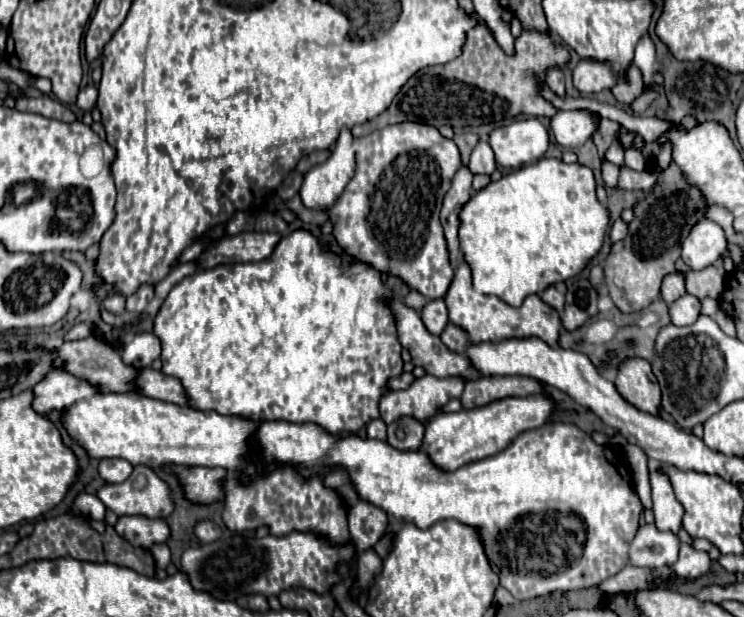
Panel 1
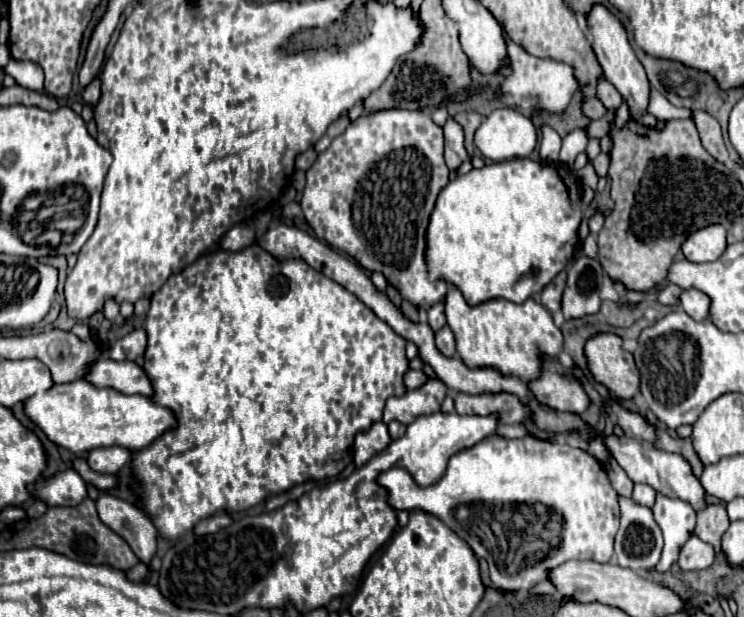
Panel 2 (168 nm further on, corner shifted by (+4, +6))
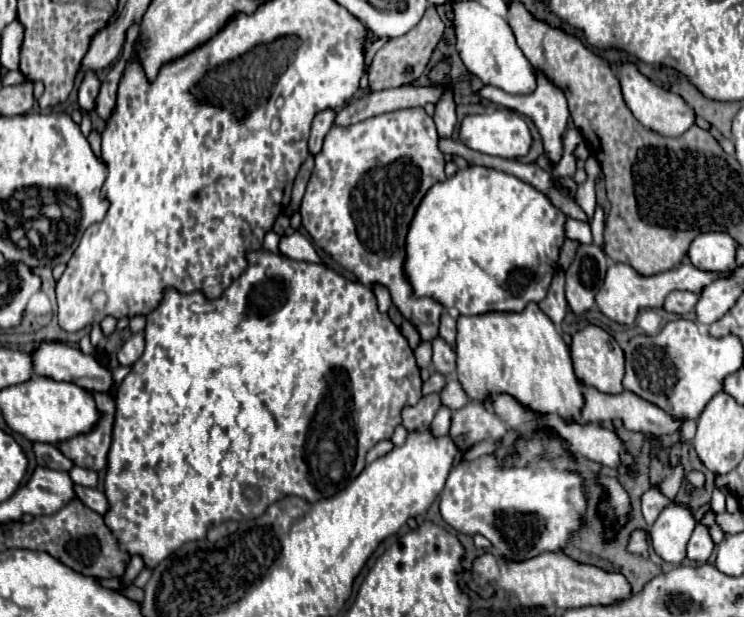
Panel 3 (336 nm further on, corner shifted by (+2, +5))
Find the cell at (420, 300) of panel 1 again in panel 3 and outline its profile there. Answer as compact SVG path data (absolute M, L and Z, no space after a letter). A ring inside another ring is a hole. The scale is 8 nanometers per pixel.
M404 321L404 323L402 323L400 331L402 331L402 335L406 337L406 341L410 343L410 347L412 347L412 349L416 349L416 347L418 347L418 343L420 343L420 335L418 335L418 331L416 331L408 321Z

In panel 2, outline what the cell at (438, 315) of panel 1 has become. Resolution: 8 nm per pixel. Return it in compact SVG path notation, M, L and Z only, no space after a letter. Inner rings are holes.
M438 302L438 304L430 306L430 308L426 310L426 314L428 314L428 324L430 324L430 328L432 328L434 332L436 332L436 330L440 330L440 328L446 324L444 304L442 304L442 302Z

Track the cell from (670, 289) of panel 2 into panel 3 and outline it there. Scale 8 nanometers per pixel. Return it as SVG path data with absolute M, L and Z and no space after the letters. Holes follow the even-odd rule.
M672 291L666 301L664 301L664 309L668 313L678 313L678 315L684 315L688 311L694 309L696 301L698 301L698 293L692 293L692 291Z

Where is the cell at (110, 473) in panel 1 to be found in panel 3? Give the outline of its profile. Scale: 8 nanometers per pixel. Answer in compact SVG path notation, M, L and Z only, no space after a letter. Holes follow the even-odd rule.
M94 391L92 397L100 409L100 425L96 425L92 433L84 433L84 437L72 437L72 441L64 441L64 445L58 445L58 449L64 453L64 457L72 457L74 465L102 471L106 467L106 455L112 441L114 397Z

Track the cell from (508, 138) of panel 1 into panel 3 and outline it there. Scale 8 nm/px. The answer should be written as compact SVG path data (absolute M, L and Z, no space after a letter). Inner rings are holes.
M498 109L494 113L484 113L484 115L466 115L460 123L458 137L470 149L476 149L480 153L494 155L494 157L504 157L504 159L524 157L532 143L532 135L524 117L512 109Z

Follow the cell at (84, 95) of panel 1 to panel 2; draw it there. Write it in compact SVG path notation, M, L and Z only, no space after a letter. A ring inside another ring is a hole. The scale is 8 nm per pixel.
M94 78L94 80L82 90L82 98L84 98L84 102L90 104L90 106L94 106L94 104L98 102L98 98L100 98L100 78Z

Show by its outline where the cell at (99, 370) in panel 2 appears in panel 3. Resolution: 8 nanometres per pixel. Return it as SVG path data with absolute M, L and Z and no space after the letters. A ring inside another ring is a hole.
M42 341L30 353L30 357L32 357L32 373L36 373L36 375L44 375L44 377L50 377L56 381L70 381L86 391L98 391L98 393L108 393L112 387L112 373L106 367L102 367L92 355L86 355L80 349L70 347L66 343Z

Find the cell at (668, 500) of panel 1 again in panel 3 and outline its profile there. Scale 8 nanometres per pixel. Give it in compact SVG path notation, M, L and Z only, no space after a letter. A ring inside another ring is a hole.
M670 503L650 529L656 555L668 563L682 563L686 559L686 543L694 531L694 525L694 517L686 507Z

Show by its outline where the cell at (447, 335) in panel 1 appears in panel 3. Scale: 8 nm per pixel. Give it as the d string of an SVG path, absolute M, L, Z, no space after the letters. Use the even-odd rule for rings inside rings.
M440 337L432 341L432 365L436 373L450 375L456 371L456 351Z

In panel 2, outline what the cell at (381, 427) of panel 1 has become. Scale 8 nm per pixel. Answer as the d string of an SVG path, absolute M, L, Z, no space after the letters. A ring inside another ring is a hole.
M374 422L368 430L360 432L353 444L353 463L356 468L362 468L370 458L380 454L390 444L388 428L384 422Z

